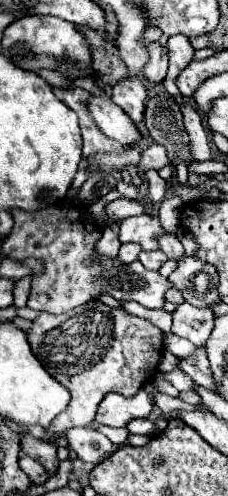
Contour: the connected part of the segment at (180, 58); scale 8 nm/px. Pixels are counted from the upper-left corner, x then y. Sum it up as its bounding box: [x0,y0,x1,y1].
[163,36,193,98]

